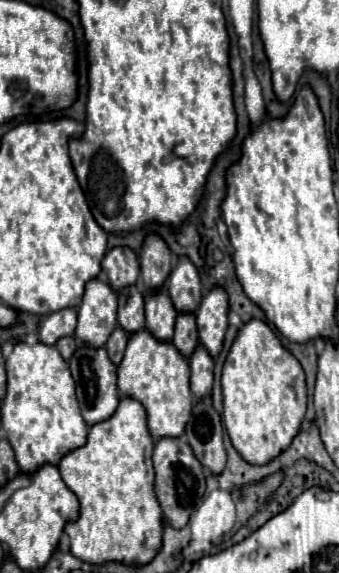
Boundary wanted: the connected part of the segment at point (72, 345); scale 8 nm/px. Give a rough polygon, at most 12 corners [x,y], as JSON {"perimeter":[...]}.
{"perimeter":[[64,336],[56,342],[62,358],[68,360],[76,350],[74,336]]}

